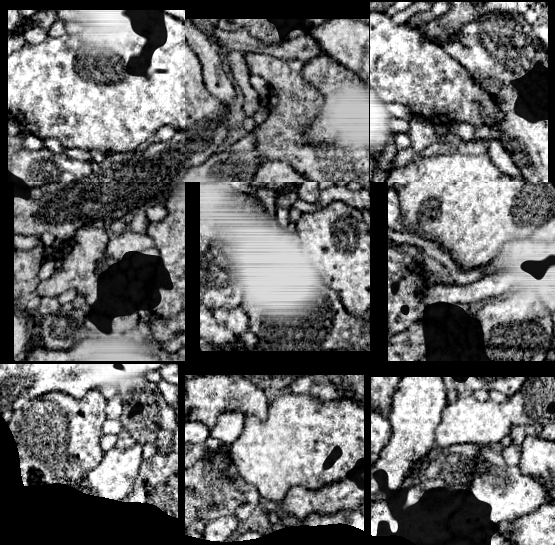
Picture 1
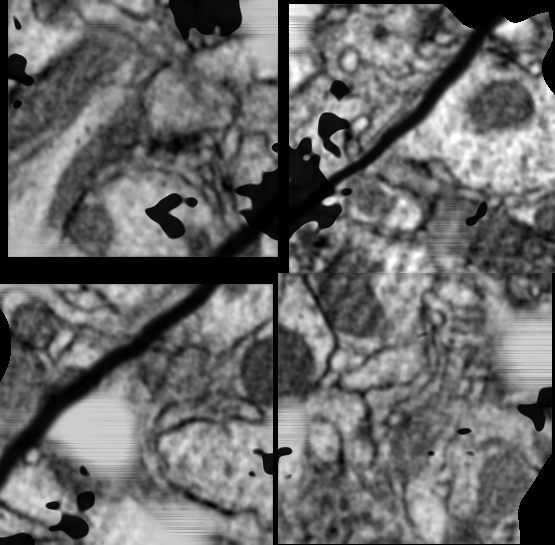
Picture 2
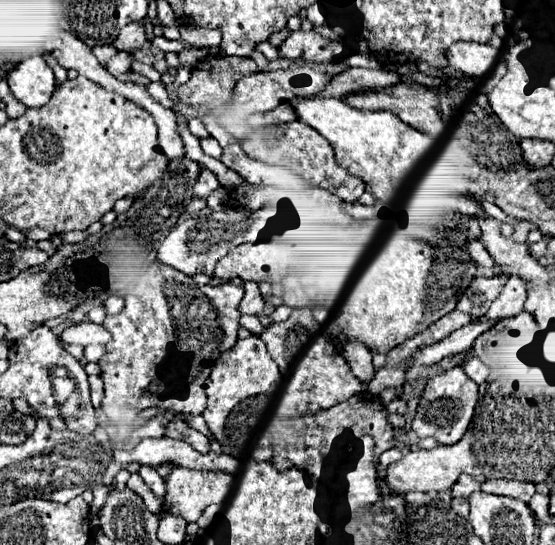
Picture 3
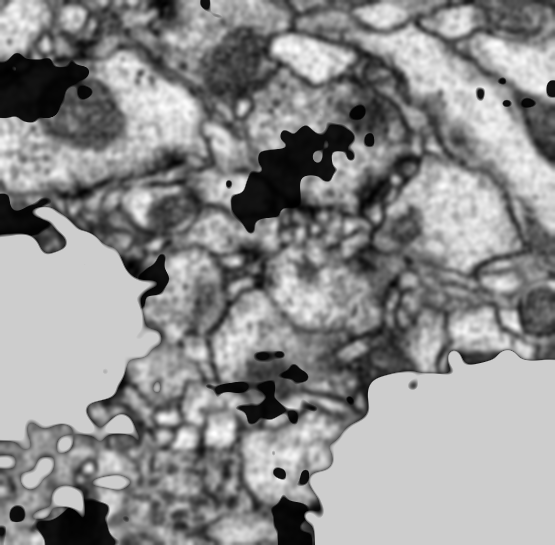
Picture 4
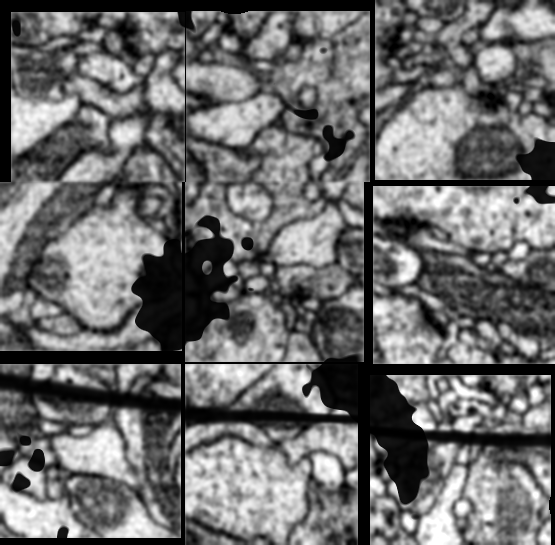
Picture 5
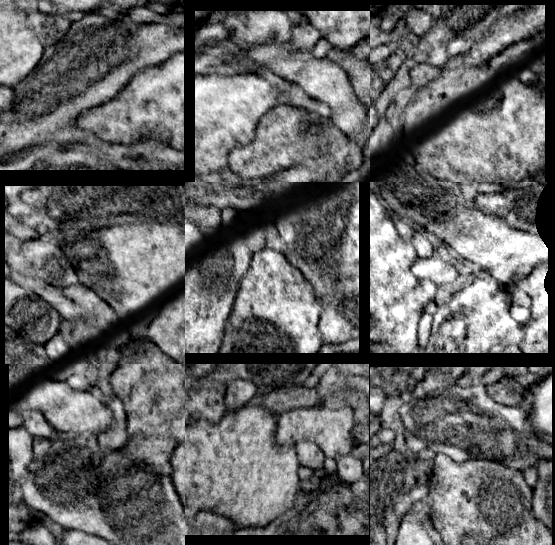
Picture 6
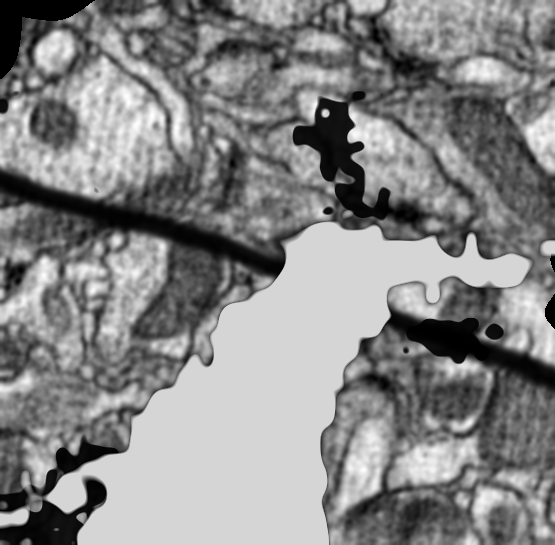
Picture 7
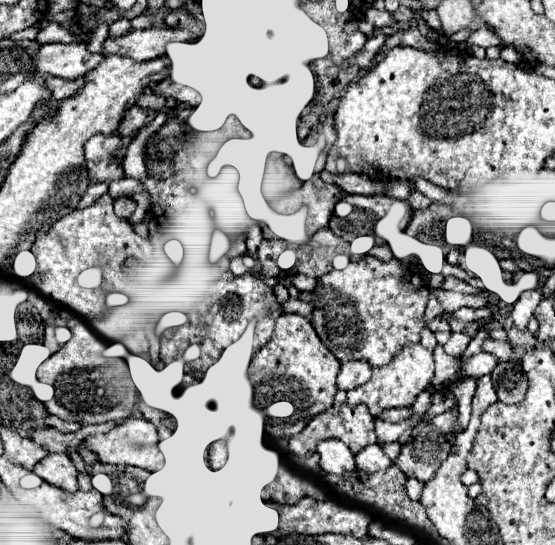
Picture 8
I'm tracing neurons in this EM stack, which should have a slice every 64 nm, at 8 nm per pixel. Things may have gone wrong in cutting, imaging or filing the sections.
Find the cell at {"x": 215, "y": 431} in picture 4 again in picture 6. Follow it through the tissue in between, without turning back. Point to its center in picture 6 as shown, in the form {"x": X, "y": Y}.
{"x": 309, "y": 455}

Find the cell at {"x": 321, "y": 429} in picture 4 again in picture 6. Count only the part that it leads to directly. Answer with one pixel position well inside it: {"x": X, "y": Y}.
{"x": 235, "y": 470}

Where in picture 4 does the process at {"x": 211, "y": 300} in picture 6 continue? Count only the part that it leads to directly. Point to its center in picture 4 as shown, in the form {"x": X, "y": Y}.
{"x": 317, "y": 290}

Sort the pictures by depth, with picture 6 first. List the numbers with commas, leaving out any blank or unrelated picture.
6, 3, 7, 1, 2, 5, 8, 4

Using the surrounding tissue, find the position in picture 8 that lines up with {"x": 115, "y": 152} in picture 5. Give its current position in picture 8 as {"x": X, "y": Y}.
{"x": 72, "y": 138}

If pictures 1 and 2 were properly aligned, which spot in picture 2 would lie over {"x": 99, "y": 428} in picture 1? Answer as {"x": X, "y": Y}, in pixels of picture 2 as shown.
{"x": 449, "y": 479}

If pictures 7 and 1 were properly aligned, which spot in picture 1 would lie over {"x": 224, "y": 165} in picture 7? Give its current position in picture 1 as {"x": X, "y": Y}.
{"x": 261, "y": 100}

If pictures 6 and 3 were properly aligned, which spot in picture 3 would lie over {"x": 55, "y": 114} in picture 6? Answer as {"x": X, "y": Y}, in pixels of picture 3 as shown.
{"x": 471, "y": 161}

